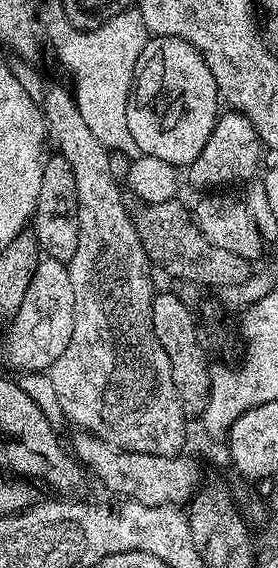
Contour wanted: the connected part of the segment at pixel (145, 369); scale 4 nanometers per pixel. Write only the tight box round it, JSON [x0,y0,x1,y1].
[41,84,187,455]

